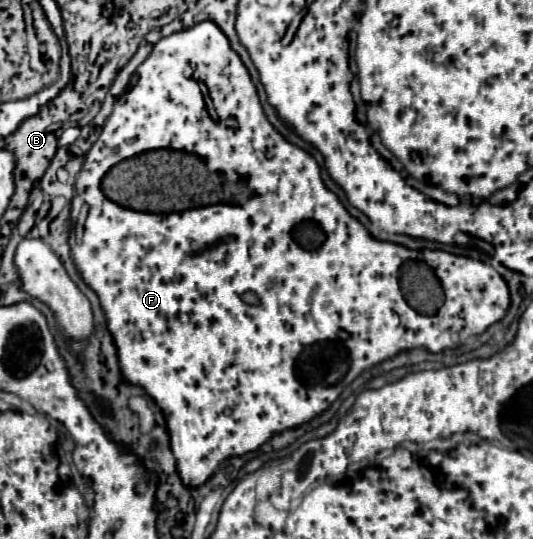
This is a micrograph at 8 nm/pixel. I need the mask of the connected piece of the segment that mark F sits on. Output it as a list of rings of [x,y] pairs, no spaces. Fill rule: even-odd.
[[[205,20],[195,28],[159,40],[147,60],[137,68],[137,74],[137,84],[127,92],[123,106],[121,98],[115,102],[113,114],[103,126],[99,140],[87,152],[77,176],[70,217],[83,204],[89,206],[89,214],[83,238],[75,240],[75,234],[71,234],[69,244],[77,270],[103,304],[107,328],[111,328],[115,346],[119,348],[123,376],[131,384],[143,384],[167,416],[167,430],[171,432],[173,452],[179,460],[179,476],[183,474],[187,486],[201,486],[219,470],[225,458],[253,452],[273,434],[305,424],[327,410],[335,396],[339,396],[339,374],[355,374],[355,350],[361,352],[359,376],[365,368],[393,358],[401,350],[427,348],[441,352],[445,348],[457,348],[469,336],[485,332],[505,316],[511,298],[501,274],[481,260],[445,250],[421,252],[423,260],[429,256],[427,262],[441,280],[445,294],[443,306],[427,316],[403,300],[397,274],[403,258],[415,258],[415,250],[411,254],[401,244],[375,240],[323,184],[315,158],[287,142],[273,128],[261,108],[249,70],[215,22]],[[185,66],[193,68],[191,78],[185,76]],[[199,82],[207,84],[217,118],[207,112]],[[159,148],[197,154],[211,170],[221,170],[229,178],[249,176],[249,184],[257,196],[237,206],[215,204],[171,214],[137,212],[109,202],[99,188],[109,168],[143,150]],[[301,220],[321,222],[327,240],[319,252],[309,252],[293,244],[291,230]],[[245,292],[255,292],[259,304],[245,304],[241,300]],[[225,408],[231,410],[229,416],[223,416]]]

